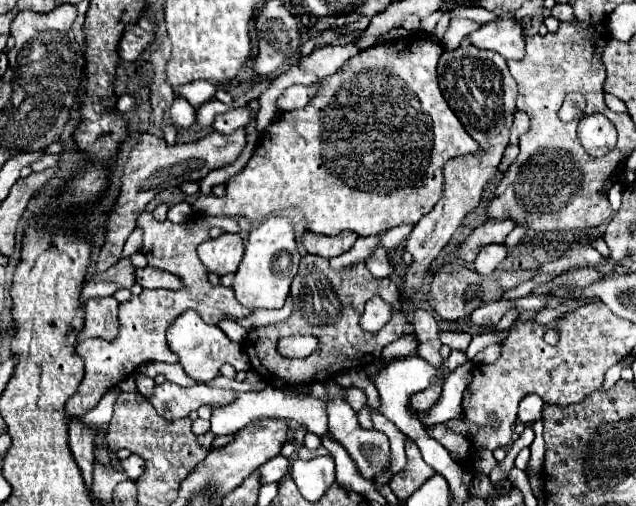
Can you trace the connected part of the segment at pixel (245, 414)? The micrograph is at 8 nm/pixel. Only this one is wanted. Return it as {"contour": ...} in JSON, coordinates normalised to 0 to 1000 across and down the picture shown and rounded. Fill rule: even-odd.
{"contour":[[[420,763],[410,775],[373,775],[373,787],[360,802],[347,802],[335,810],[332,818],[332,854],[338,862],[347,858],[369,858],[373,850],[392,842],[395,834],[407,826],[454,826],[464,830],[470,842],[480,842],[483,854],[492,854],[498,862],[511,858],[514,846],[514,818],[511,818],[511,787],[492,787],[486,783],[451,783],[439,767]]]}

